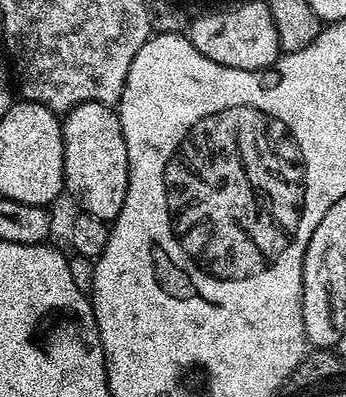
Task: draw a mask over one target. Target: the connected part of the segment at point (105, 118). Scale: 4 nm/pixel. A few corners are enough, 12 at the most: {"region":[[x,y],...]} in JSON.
{"region":[[119,112],[63,114],[64,188],[111,223],[126,203]]}

